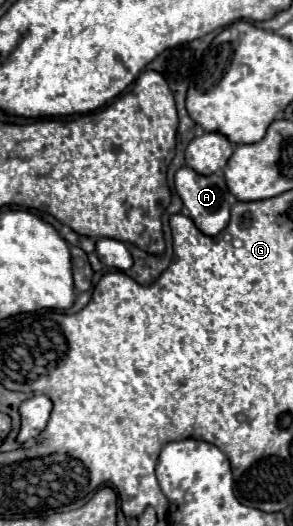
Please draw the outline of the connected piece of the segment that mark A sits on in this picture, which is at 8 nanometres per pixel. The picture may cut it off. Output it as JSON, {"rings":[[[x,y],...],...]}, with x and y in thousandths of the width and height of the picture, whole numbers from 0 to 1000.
{"rings":[[[631,316],[597,331],[597,361],[618,373],[631,395],[645,399],[652,418],[700,449],[741,449],[754,437],[768,437],[768,430],[782,426],[782,399],[809,380],[775,361],[775,350],[754,327],[720,331],[720,335],[686,335],[666,323]]]}

